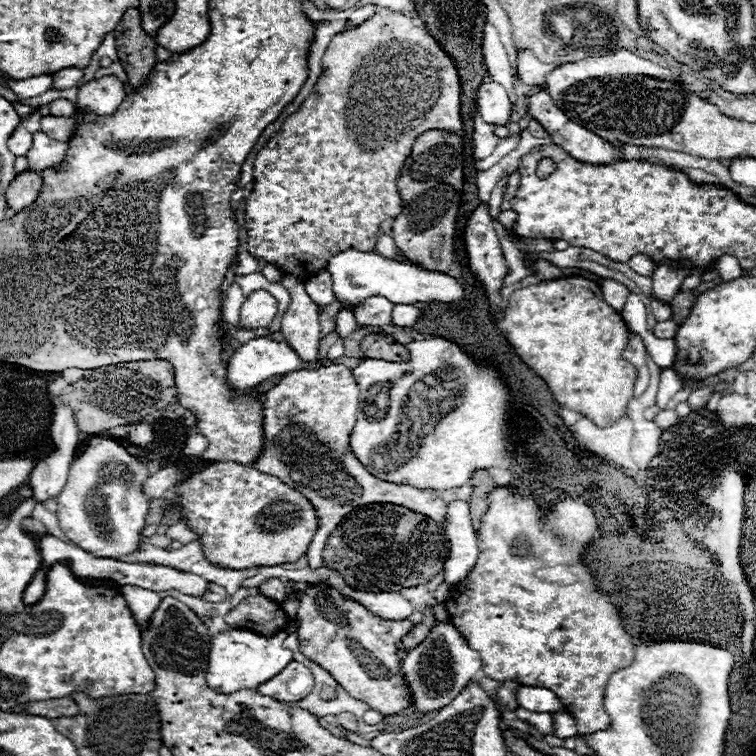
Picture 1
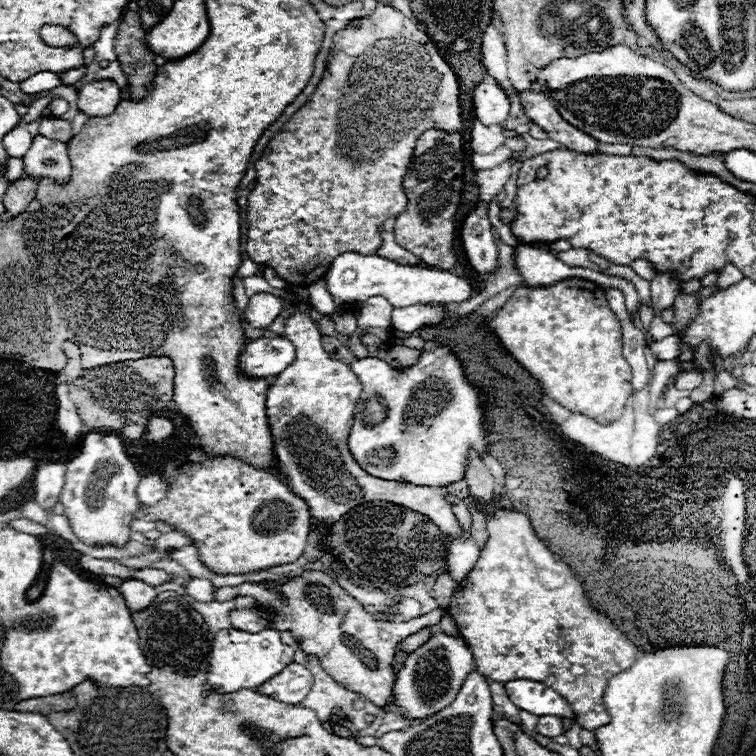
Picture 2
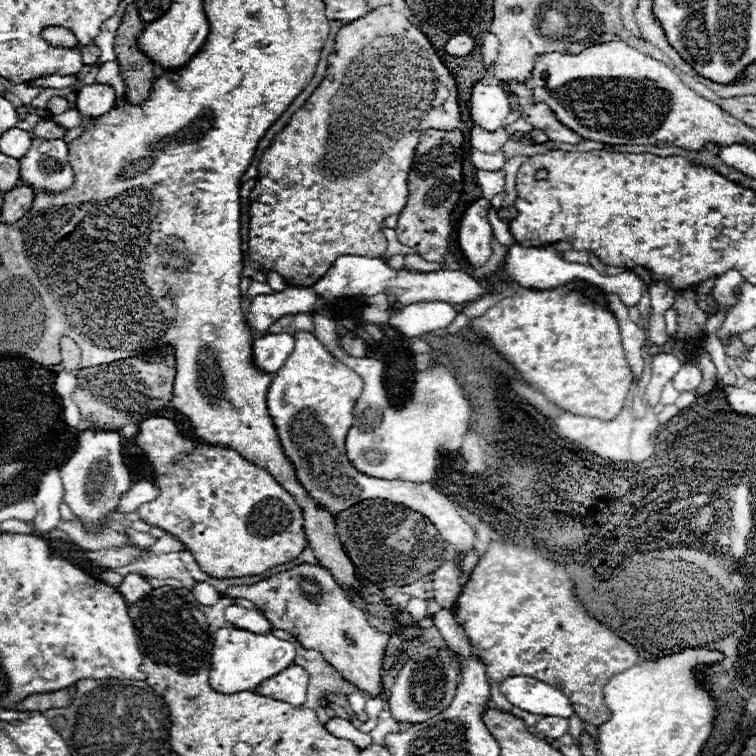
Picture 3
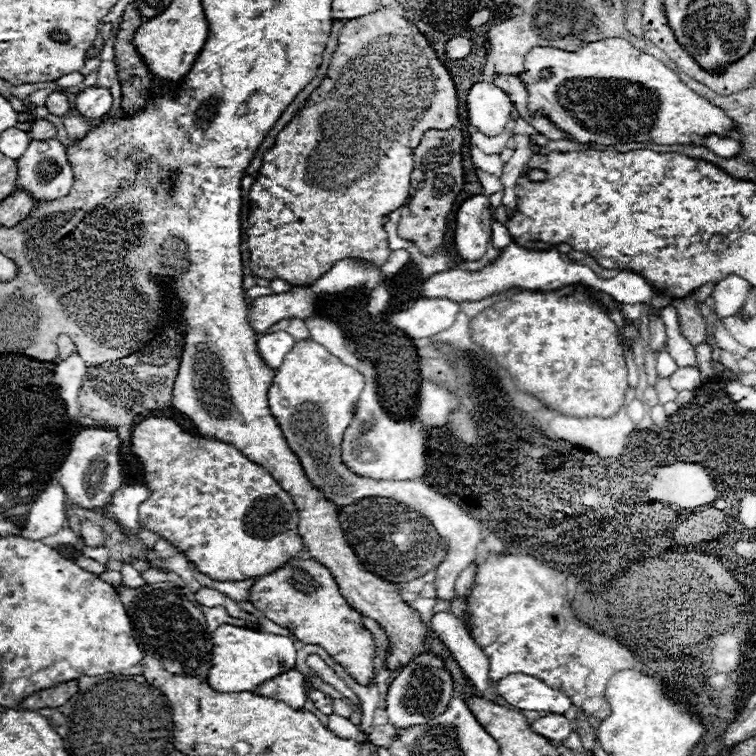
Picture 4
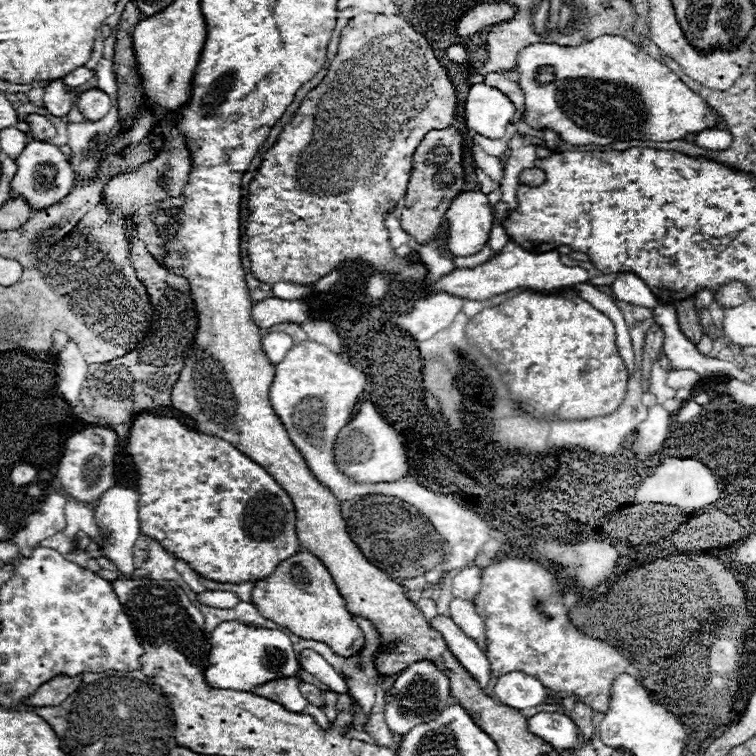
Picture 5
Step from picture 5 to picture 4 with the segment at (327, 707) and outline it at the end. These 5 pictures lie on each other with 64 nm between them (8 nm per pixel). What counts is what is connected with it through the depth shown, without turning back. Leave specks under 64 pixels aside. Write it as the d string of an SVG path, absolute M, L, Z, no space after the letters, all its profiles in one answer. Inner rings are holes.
M330 714L328 718L330 718L330 720L328 720L326 728L328 728L328 730L334 730L334 734L344 736L344 738L354 738L354 740L358 740L358 742L364 742L362 732L360 732L358 726L352 724L348 718L342 718L342 716L338 716L338 714Z

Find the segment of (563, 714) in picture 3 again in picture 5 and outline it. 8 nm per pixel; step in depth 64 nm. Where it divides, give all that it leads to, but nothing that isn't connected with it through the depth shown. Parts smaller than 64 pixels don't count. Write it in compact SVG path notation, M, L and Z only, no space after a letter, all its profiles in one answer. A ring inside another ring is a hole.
M510 672L496 678L494 696L498 698L498 702L516 710L532 708L548 698L544 684L524 672Z

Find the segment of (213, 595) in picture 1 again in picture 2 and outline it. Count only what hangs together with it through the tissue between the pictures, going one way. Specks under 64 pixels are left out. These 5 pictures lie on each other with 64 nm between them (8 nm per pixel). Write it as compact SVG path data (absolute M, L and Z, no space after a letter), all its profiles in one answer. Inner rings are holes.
M320 570L304 572L302 576L290 578L280 586L276 582L238 584L216 588L214 592L214 598L218 602L236 596L252 596L260 604L260 612L270 620L272 628L280 632L288 630L290 634L294 634L304 652L316 654L322 662L322 668L330 672L336 682L356 694L362 694L376 706L386 706L392 698L392 658L396 644L422 628L436 626L444 612L442 608L438 608L416 620L376 622L372 614L368 614L352 596L348 596L332 576Z

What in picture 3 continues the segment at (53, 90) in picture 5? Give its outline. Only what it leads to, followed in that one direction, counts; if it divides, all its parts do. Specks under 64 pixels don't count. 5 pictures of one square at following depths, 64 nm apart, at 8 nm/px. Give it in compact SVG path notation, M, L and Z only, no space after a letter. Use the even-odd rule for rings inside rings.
M54 96L48 100L48 110L56 116L56 114L62 114L68 110L68 100L64 96Z

